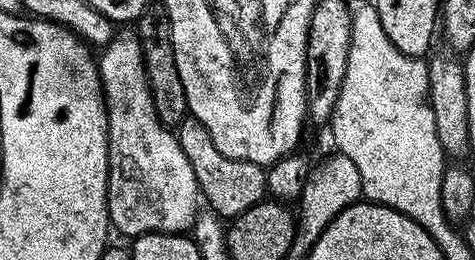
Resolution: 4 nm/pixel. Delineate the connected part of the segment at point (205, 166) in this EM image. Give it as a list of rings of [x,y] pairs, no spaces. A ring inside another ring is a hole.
[[[188,114],[178,127],[182,154],[194,166],[194,178],[200,187],[200,194],[205,204],[211,211],[221,218],[235,218],[240,216],[250,206],[254,206],[259,200],[265,199],[268,187],[266,186],[266,171],[261,165],[254,162],[246,162],[238,158],[226,158],[218,146],[210,138],[206,126],[198,122]]]

